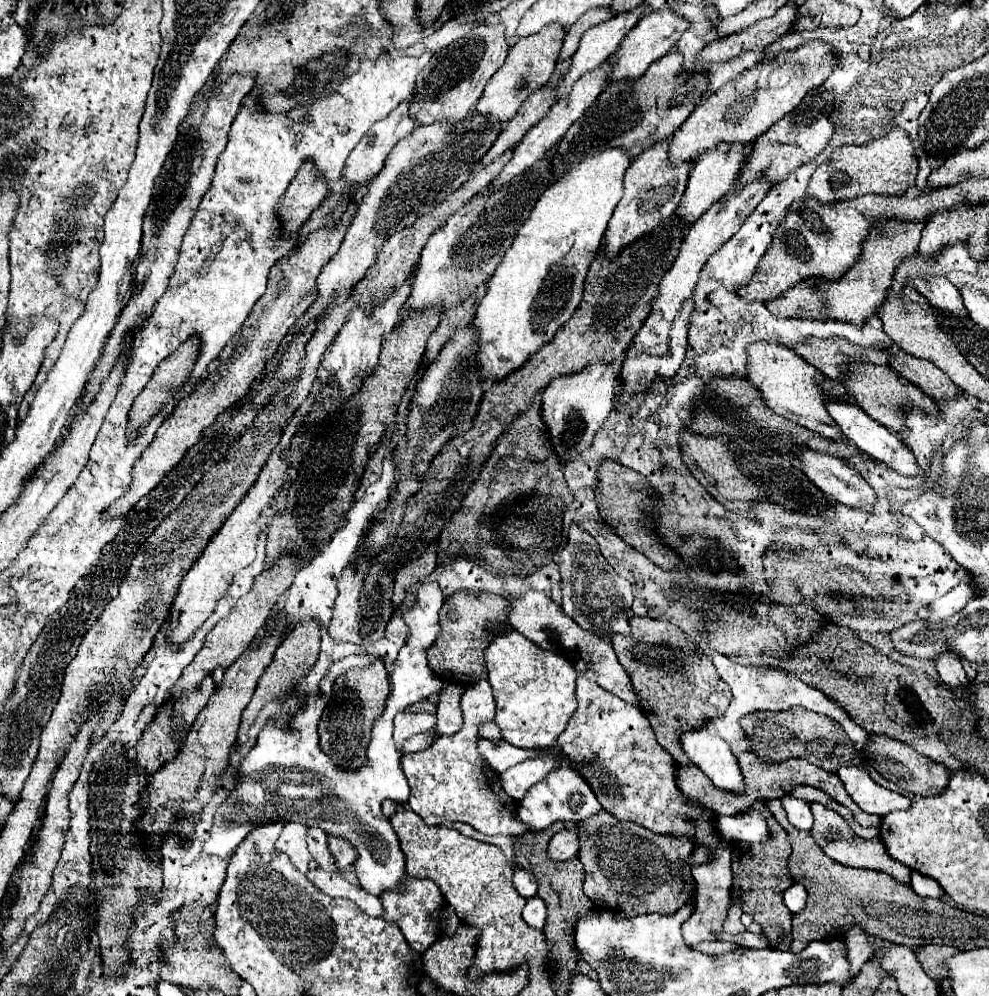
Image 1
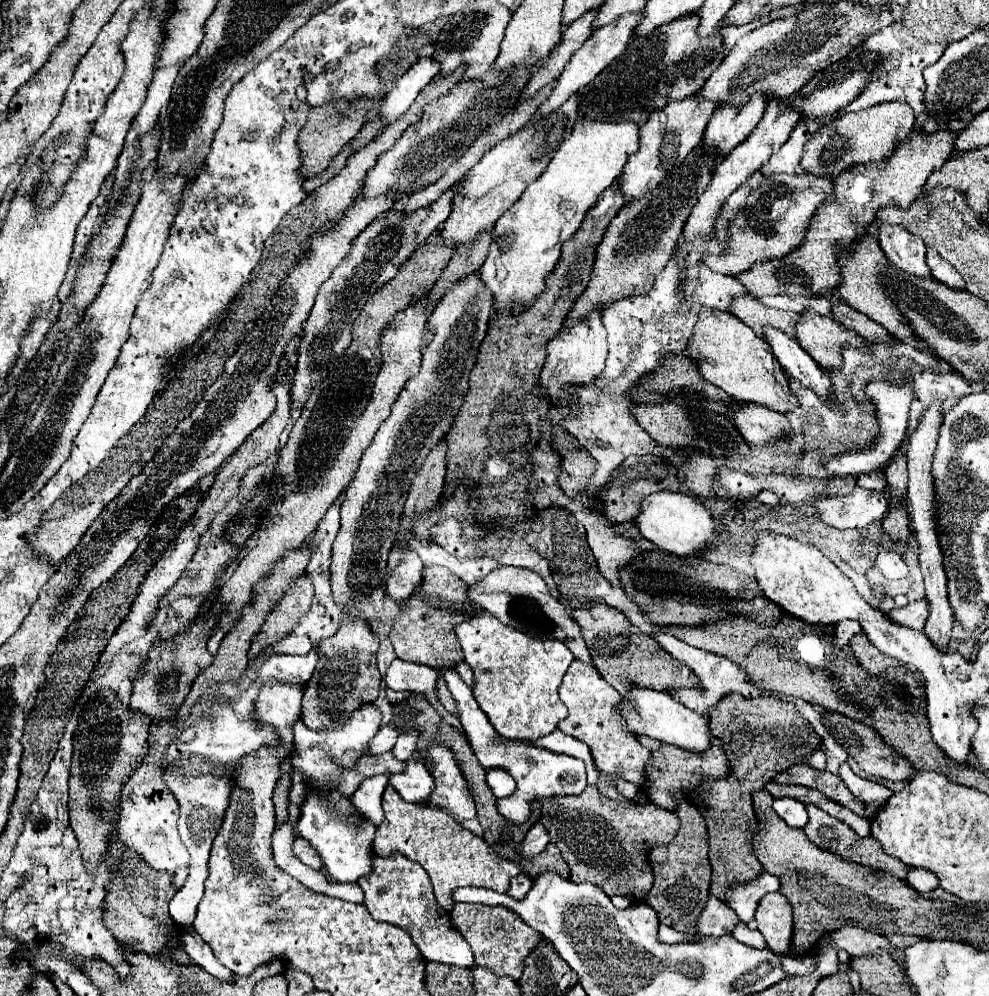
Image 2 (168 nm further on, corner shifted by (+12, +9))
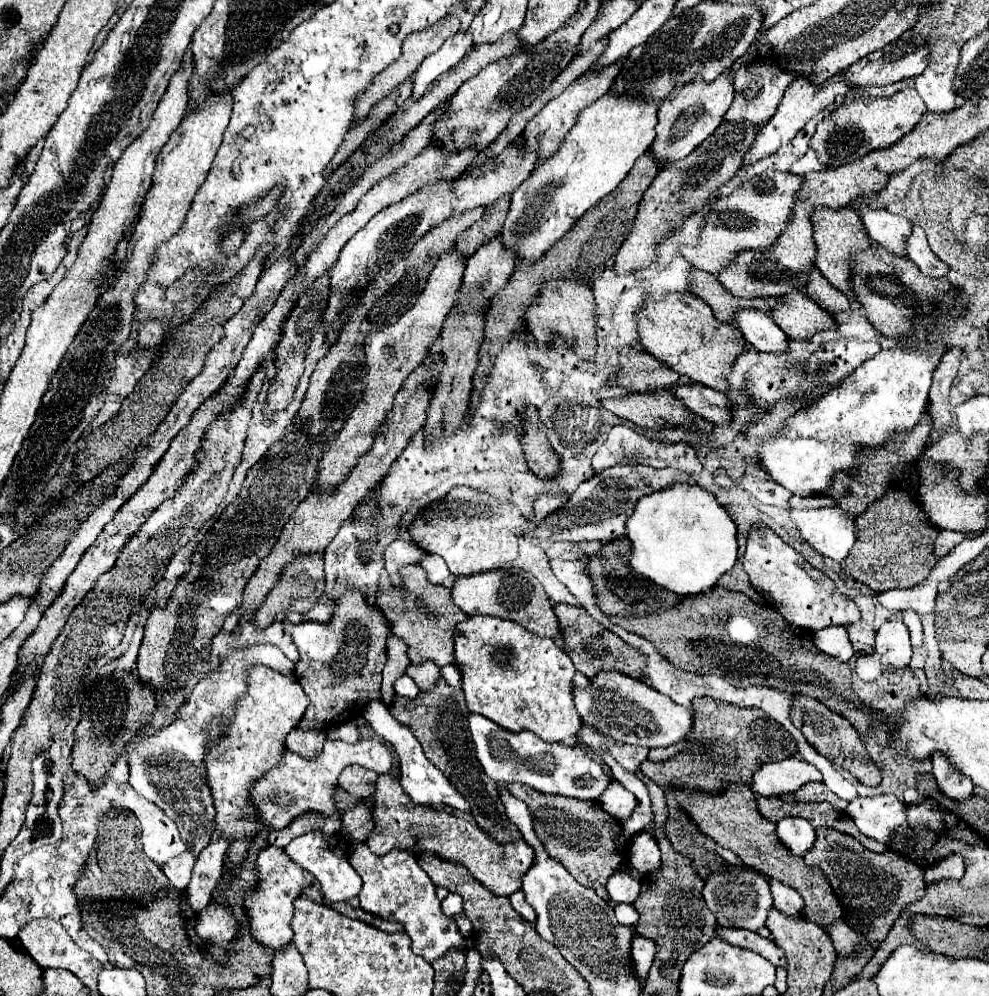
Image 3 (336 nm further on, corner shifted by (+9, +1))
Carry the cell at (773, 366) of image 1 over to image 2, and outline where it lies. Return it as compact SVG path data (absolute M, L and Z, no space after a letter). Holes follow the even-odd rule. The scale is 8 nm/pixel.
M702 306L692 338L688 340L686 352L692 360L696 360L700 374L710 384L722 388L736 400L758 402L782 414L798 406L772 350L760 336L756 336L746 324L742 324L730 312Z

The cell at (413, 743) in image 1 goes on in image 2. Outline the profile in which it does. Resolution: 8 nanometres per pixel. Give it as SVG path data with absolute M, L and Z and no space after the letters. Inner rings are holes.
M384 726L378 730L378 734L370 740L370 744L366 746L366 752L368 756L376 756L376 754L382 754L382 752L390 752L392 746L396 744L396 738L398 738L398 728L394 726Z

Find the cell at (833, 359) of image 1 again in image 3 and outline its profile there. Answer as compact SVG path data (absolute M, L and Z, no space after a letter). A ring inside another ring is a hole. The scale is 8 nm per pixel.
M701 270L693 272L693 292L711 306L717 320L723 320L727 324L731 324L743 308L757 308L765 314L771 314L771 306L767 304L767 300L763 300L763 298L759 298L759 300L735 298L731 292L727 292L723 288L723 284L719 284L717 276L709 274L709 272L701 272Z

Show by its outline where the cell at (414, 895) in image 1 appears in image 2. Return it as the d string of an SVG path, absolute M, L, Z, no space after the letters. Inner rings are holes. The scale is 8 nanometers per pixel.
M372 854L372 872L362 876L358 884L364 890L364 906L368 908L370 916L378 922L388 922L404 928L426 960L466 968L474 964L470 944L462 938L460 932L454 930L450 912L436 904L430 878L420 864L402 854L390 854L386 858Z

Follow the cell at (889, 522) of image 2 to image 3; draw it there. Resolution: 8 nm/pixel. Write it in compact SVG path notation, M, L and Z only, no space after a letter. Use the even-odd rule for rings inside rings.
M891 486L885 496L871 502L867 510L857 516L857 524L861 524L861 536L841 562L847 578L865 582L877 592L885 592L891 588L917 586L935 566L933 542L937 538L937 528L925 520L925 512L905 490L901 492L901 488Z

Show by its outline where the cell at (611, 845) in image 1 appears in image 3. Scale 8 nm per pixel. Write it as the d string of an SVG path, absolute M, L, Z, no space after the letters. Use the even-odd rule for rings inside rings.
M507 784L505 786L509 792L513 792L517 798L521 798L529 810L531 810L531 818L535 824L535 834L539 836L539 840L545 846L545 852L549 856L553 856L557 862L561 862L567 872L571 876L575 876L575 880L587 888L593 888L597 892L597 896L601 896L605 902L609 902L609 894L605 890L607 880L615 874L621 872L627 866L627 854L629 854L629 842L619 844L617 836L623 832L621 822L613 820L595 800L575 800L575 798L565 798L565 796L549 796L549 794L541 794L525 784Z

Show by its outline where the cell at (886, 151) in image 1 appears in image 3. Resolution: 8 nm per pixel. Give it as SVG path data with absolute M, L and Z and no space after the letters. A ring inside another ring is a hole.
M905 88L889 98L855 98L853 102L835 110L829 118L823 118L817 126L817 132L811 138L811 148L817 152L817 158L827 168L843 166L851 160L859 160L861 156L889 148L891 144L899 142L907 132L913 130L917 120L921 120L925 112L925 104L921 96L913 88Z

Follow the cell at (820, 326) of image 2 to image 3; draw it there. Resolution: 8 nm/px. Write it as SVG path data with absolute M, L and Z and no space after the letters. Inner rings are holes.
M793 290L783 298L785 302L775 306L771 316L777 322L777 326L787 332L789 338L807 340L821 330L837 328L835 318L823 308L819 308L811 298L807 298L805 292Z

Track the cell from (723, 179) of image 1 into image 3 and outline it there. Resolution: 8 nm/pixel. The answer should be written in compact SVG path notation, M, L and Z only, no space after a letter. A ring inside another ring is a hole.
M753 64L753 68L739 68L733 76L733 88L735 88L735 98L731 108L725 114L725 122L751 122L755 126L763 126L773 112L777 110L777 104L787 90L787 86L795 80L791 72L781 72L781 68L773 68L773 64Z

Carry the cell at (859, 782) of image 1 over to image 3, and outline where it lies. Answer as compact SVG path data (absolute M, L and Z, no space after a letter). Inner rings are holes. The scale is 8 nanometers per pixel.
M791 756L781 762L763 764L753 774L751 790L761 796L781 796L785 792L795 792L807 782L821 780L821 772L799 756Z

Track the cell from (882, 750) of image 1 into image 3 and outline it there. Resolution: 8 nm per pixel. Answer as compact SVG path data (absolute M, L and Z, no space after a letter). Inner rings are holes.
M801 694L793 696L791 720L803 732L803 736L809 740L809 744L813 744L819 754L833 760L833 764L847 768L859 782L863 782L867 786L879 786L881 784L881 772L875 766L875 762L867 756L865 744L863 744L859 732L849 724L849 720L845 720L839 714L831 712L821 702L811 700L809 696L801 696Z

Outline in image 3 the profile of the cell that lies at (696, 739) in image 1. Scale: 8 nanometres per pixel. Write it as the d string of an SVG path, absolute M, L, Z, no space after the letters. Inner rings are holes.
M601 672L591 680L589 688L575 690L573 700L583 722L623 744L645 748L673 746L683 742L693 726L693 714L687 708L681 708L669 700L669 696L647 686L643 680L635 680L621 672Z

